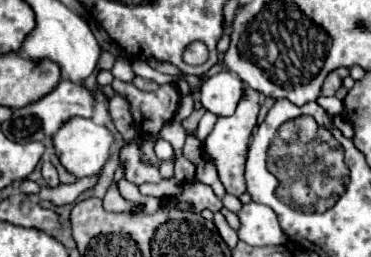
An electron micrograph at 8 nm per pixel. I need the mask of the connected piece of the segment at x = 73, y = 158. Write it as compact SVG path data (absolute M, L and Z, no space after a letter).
M70 118L68 122L64 122L60 126L60 130L54 134L52 144L54 144L54 152L58 156L58 160L62 162L62 166L74 174L76 178L84 178L84 176L92 176L98 174L104 166L104 162L108 160L110 154L110 146L112 146L112 134L106 126L98 126L88 118Z

